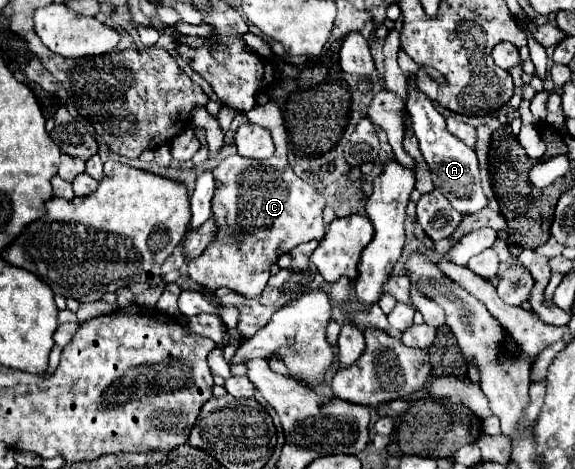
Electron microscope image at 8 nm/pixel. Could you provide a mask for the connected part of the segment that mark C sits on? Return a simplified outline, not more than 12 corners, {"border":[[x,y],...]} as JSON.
{"border":[[276,101],[268,161],[230,155],[212,171],[220,231],[188,261],[204,289],[246,299],[270,267],[324,237],[324,197],[288,165]]}

